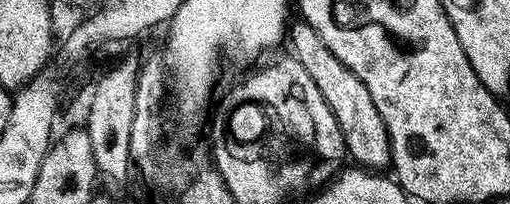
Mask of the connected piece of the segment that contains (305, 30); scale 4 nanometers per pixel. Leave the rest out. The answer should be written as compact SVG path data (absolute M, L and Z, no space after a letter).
M305 22L291 23L288 28L289 51L298 59L300 66L308 70L312 82L324 94L324 102L336 114L336 122L340 126L340 134L344 134L344 142L349 159L363 170L386 170L391 167L390 139L388 130L384 126L384 118L380 118L380 110L376 110L376 102L372 102L372 94L368 94L368 86L324 46L320 34L312 30L312 26Z

